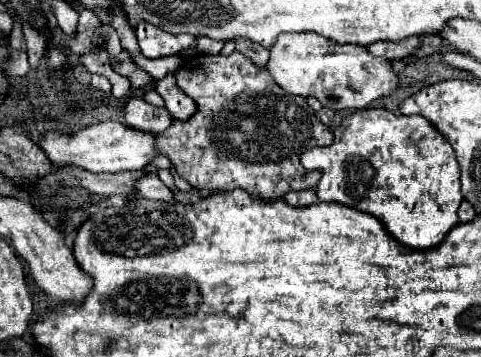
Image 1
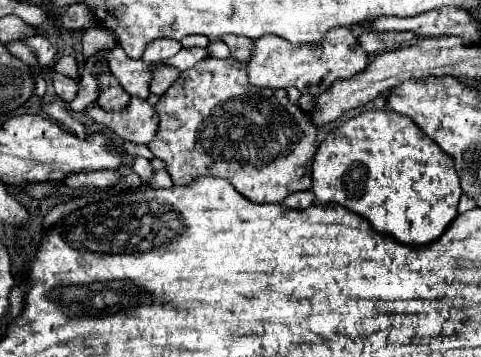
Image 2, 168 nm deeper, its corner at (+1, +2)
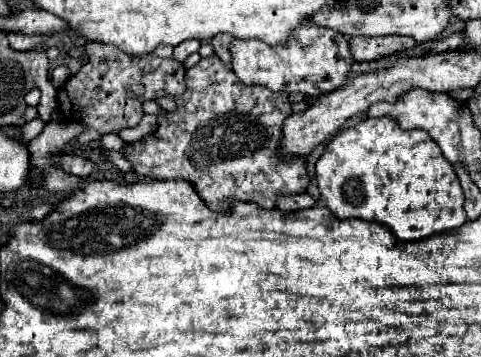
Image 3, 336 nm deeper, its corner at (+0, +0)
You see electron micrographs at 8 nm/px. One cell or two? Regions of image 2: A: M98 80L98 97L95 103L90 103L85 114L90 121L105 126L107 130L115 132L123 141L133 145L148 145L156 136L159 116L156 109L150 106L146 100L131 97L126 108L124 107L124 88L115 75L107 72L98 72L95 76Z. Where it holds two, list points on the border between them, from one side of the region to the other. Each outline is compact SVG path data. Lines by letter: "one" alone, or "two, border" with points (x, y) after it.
A: two, border (94, 104), (107, 111), (125, 109)

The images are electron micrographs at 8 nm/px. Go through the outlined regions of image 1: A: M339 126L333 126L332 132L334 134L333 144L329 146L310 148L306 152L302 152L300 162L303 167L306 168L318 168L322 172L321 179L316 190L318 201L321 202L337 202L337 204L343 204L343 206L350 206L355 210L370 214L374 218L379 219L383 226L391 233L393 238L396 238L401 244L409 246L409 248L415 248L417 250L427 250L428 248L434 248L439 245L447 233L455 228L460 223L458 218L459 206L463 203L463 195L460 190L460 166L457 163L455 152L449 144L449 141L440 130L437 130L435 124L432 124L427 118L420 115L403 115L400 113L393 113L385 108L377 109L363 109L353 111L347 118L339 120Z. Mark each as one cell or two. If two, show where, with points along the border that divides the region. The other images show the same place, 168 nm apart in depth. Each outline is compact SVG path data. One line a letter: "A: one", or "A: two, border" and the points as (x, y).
A: one

